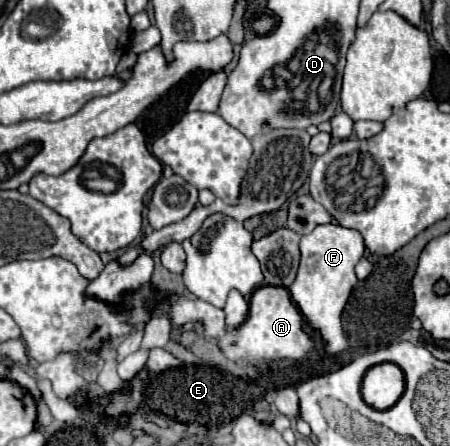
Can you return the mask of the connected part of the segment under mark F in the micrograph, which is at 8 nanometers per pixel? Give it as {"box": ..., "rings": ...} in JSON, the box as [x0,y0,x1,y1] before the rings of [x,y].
{"box":[290,226,364,356],"rings":[[[316,226],[310,234],[304,234],[300,238],[300,250],[302,250],[302,260],[298,268],[298,276],[292,282],[290,296],[296,302],[298,310],[314,328],[322,340],[324,340],[324,350],[328,356],[340,354],[346,348],[346,336],[342,330],[342,310],[352,294],[352,288],[356,286],[356,274],[354,266],[364,254],[364,242],[362,236],[356,230],[346,230],[344,226]]]}

